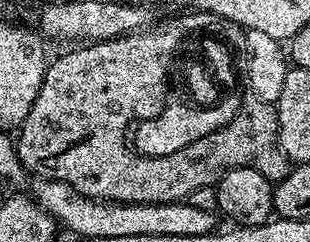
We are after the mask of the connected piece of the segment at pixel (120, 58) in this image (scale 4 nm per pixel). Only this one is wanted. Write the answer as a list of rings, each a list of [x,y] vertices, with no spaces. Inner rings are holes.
[[[135,31],[133,35],[104,39],[96,43],[96,53],[102,55],[94,55],[102,57],[100,65],[106,73],[102,79],[92,77],[92,53],[94,51],[82,45],[78,51],[70,51],[59,59],[49,60],[40,93],[36,93],[36,101],[32,101],[32,109],[28,109],[28,117],[16,135],[18,156],[31,176],[59,179],[90,199],[106,199],[110,203],[180,203],[196,189],[214,187],[223,173],[232,169],[256,169],[256,173],[273,184],[289,173],[291,160],[287,159],[282,146],[278,144],[278,108],[253,97],[243,98],[236,117],[232,117],[228,125],[208,133],[208,137],[200,137],[200,141],[192,141],[192,145],[184,145],[184,149],[176,149],[176,153],[168,153],[164,157],[139,155],[133,146],[126,147],[126,130],[130,126],[131,130],[136,120],[134,109],[128,111],[128,107],[134,105],[128,105],[128,99],[124,101],[124,83],[140,83],[140,57],[142,83],[160,83],[158,71],[166,50],[156,49],[156,41],[152,37],[146,41],[144,37],[140,51],[140,31]]]

